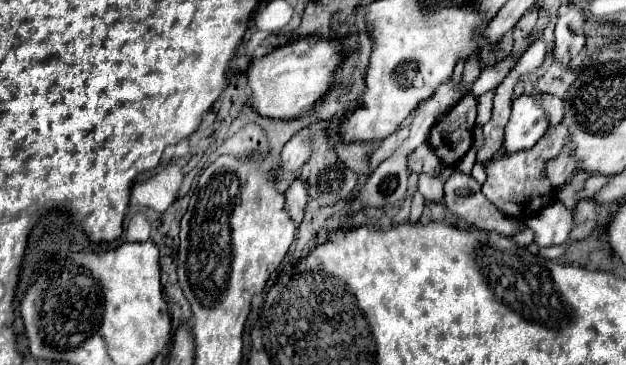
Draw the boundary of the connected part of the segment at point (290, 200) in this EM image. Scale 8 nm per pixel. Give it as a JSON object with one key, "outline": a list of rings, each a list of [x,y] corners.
{"outline":[[[293,180],[285,192],[285,210],[299,224],[303,220],[303,210],[307,206],[307,184],[303,180]]]}

